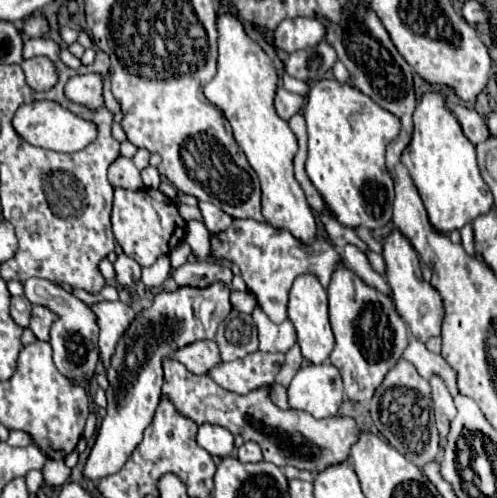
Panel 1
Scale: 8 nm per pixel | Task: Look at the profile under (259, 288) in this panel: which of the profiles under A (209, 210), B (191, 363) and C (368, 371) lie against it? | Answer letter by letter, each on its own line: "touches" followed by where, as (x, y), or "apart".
A: touches (224, 229)
B: apart
C: touches (332, 271)

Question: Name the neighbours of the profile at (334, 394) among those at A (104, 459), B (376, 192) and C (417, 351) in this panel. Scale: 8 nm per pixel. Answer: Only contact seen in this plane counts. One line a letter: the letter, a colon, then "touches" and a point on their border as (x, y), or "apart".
A: apart
B: apart
C: apart

